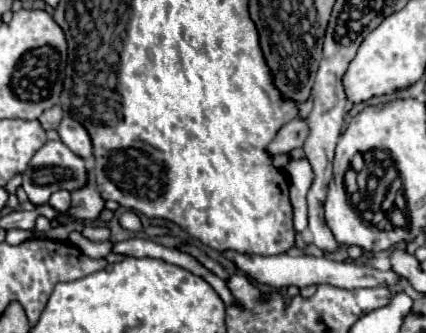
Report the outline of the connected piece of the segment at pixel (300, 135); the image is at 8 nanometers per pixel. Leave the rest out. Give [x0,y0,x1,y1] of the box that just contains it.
[268,118,308,156]

